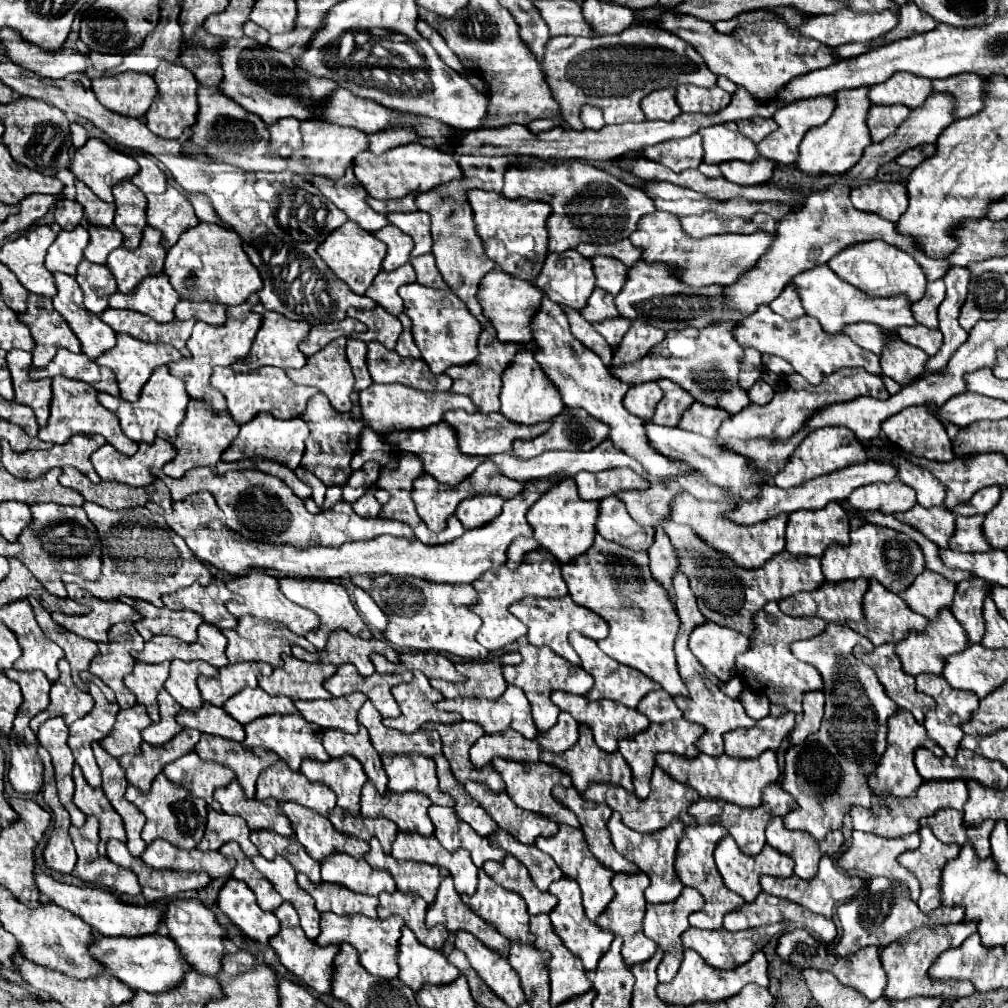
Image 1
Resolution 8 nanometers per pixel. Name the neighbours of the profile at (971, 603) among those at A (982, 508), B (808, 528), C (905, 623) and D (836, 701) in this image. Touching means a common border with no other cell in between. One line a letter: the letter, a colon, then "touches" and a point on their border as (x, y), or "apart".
A: apart
B: apart
C: apart
D: apart

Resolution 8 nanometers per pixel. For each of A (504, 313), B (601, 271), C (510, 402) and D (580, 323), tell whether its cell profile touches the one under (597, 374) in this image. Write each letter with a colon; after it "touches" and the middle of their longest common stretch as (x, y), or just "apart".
A: touches (529, 325)
B: apart
C: touches (548, 379)
D: touches (581, 341)

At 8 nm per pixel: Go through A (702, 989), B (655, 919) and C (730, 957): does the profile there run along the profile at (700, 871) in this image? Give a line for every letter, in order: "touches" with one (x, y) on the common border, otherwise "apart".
A: apart
B: touches (700, 908)
C: touches (705, 928)

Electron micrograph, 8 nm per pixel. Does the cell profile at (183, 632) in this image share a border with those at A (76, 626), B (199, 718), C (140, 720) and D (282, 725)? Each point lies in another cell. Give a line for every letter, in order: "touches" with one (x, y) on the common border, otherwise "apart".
A: touches (133, 608)
B: apart
C: apart
D: apart

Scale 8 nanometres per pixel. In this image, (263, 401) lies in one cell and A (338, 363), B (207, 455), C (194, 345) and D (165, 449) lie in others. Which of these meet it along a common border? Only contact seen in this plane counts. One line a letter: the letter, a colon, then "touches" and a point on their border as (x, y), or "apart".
A: touches (300, 384)
B: touches (231, 418)
C: touches (216, 388)
D: apart

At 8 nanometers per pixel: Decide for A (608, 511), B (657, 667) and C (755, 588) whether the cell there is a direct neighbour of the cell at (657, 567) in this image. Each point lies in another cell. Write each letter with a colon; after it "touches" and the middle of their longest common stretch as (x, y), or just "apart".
A: touches (652, 539)
B: touches (655, 579)
C: touches (673, 544)

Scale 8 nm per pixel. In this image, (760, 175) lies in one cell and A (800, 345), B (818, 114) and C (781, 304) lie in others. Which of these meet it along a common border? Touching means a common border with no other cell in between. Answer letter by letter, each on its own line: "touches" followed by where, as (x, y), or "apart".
A: apart
B: touches (769, 159)
C: apart

